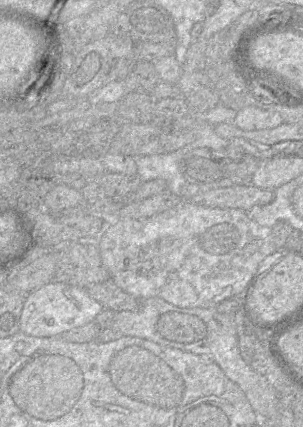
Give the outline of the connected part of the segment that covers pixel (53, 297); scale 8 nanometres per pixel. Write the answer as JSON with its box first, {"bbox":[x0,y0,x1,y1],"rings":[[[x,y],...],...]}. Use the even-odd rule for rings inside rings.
{"bbox":[20,280,104,337],"rings":[[[52,280],[25,295],[20,331],[34,337],[60,337],[70,330],[95,321],[104,307],[90,296],[87,288]]]}

